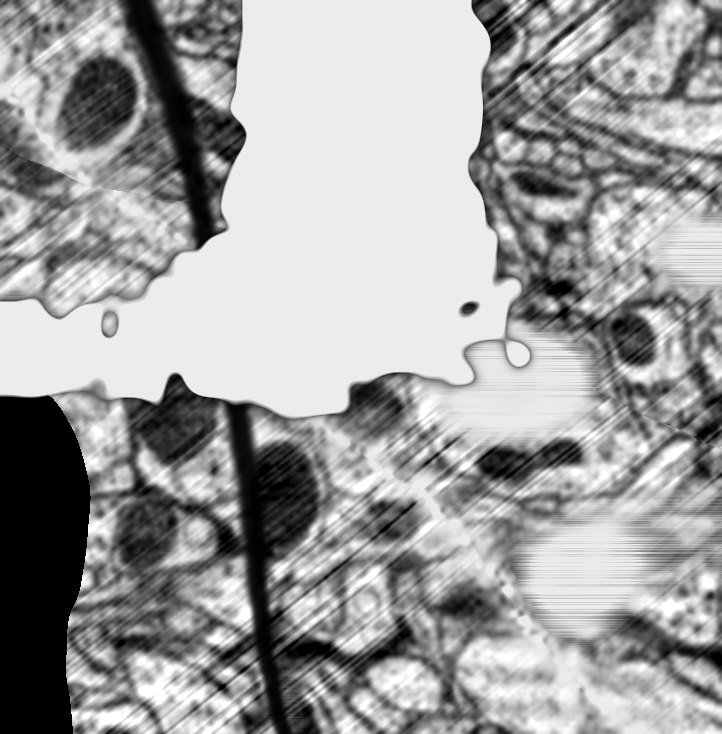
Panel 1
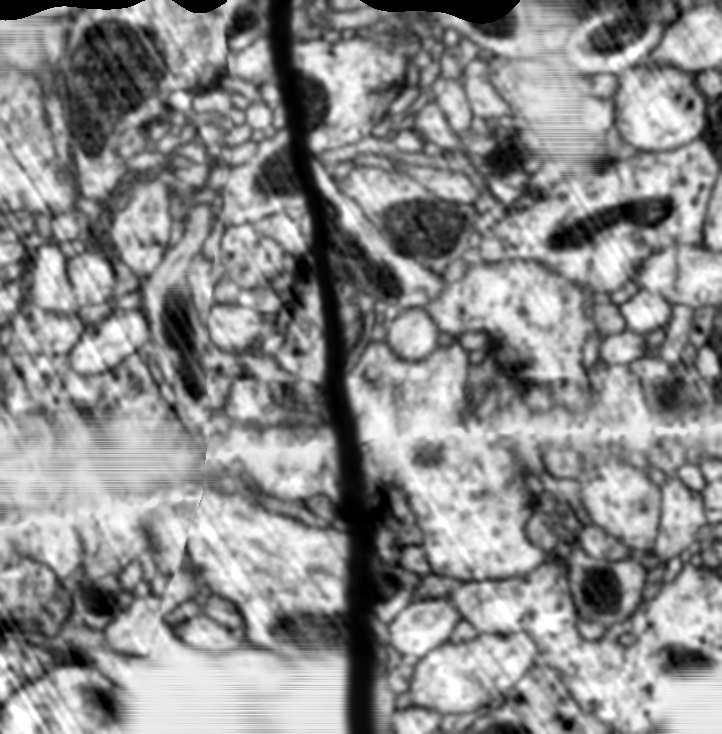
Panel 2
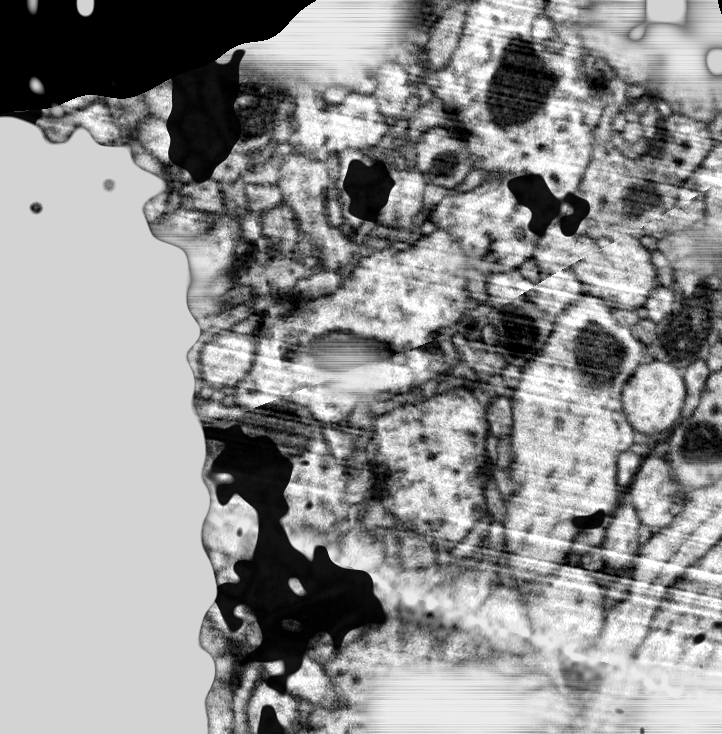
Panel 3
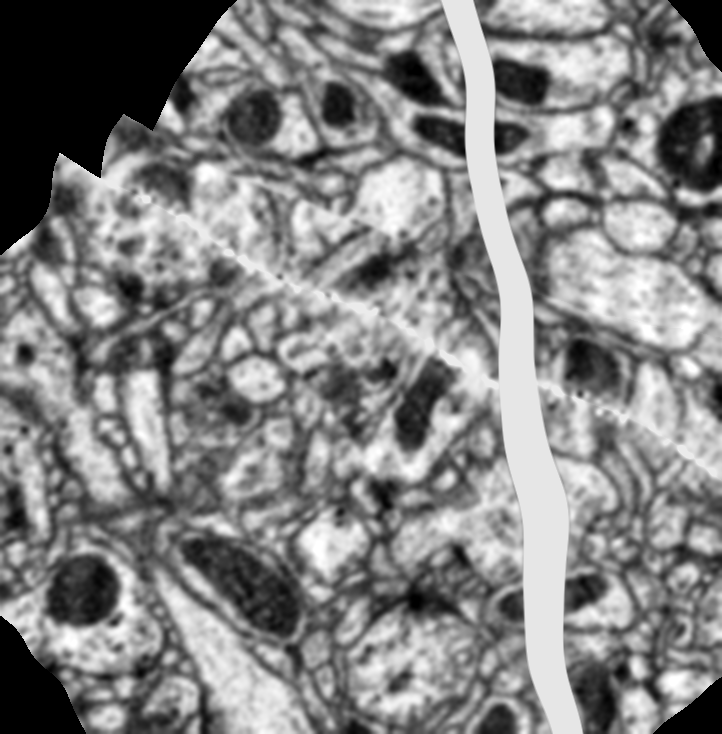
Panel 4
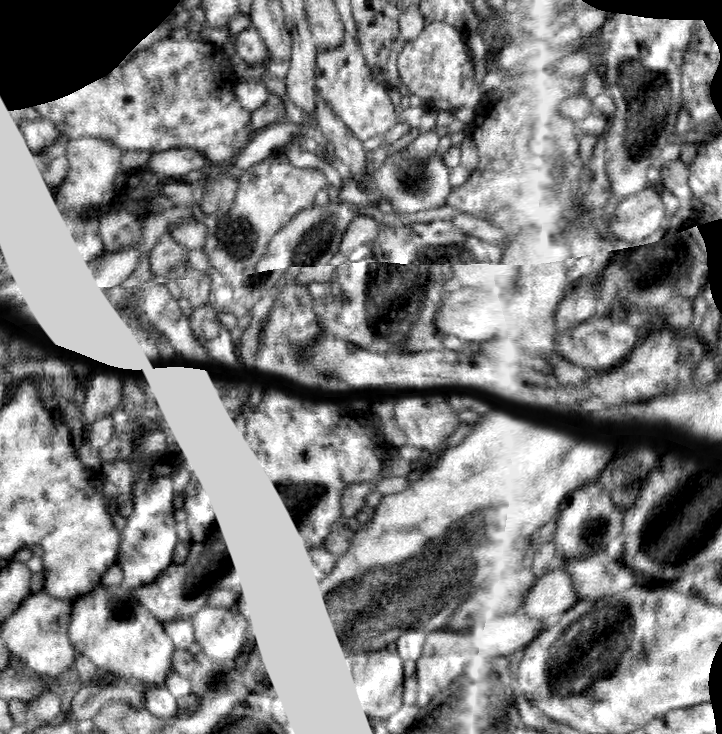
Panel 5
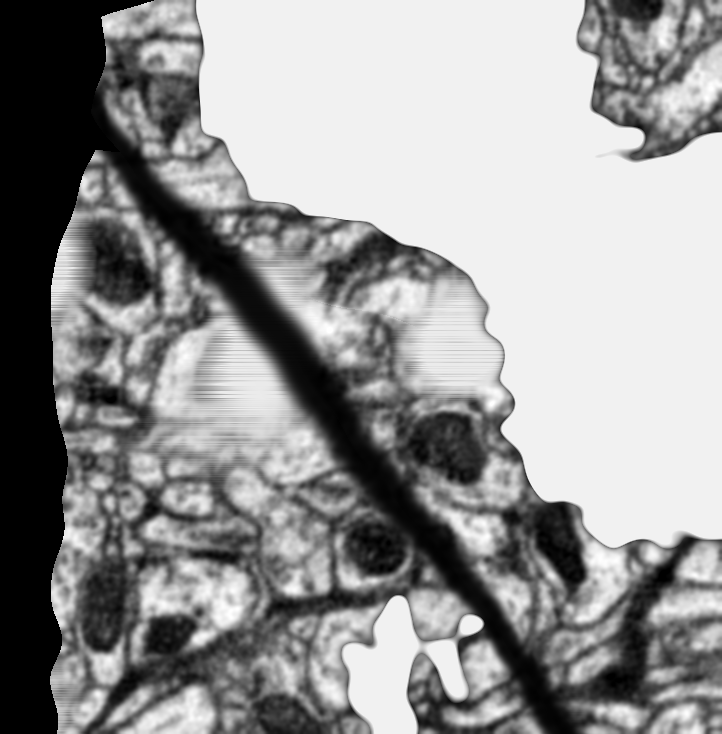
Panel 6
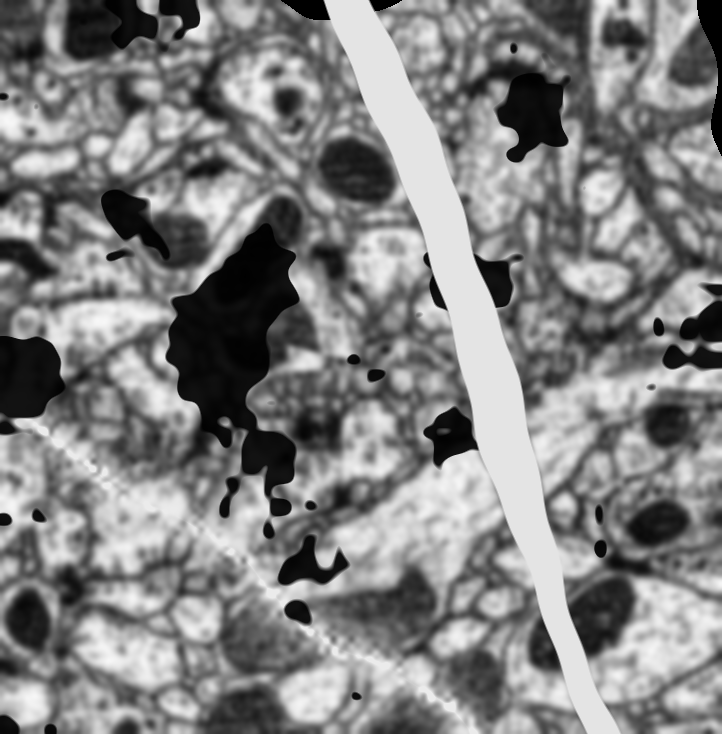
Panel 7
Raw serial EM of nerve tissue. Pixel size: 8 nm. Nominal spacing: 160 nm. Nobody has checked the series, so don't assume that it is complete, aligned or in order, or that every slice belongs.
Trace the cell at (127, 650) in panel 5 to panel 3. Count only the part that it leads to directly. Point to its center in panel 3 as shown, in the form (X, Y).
(609, 260)

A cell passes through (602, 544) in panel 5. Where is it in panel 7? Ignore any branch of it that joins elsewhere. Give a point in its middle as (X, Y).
(564, 509)

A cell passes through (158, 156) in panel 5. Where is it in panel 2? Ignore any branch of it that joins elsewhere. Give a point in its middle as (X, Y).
(451, 96)

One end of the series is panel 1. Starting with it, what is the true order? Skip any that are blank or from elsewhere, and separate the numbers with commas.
1, 6, 4, 3, 2, 7, 5

